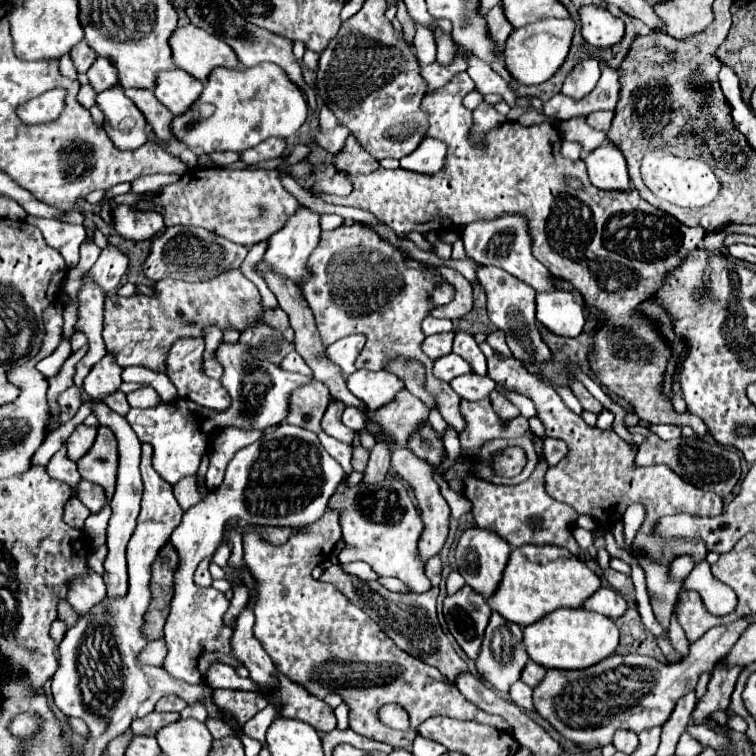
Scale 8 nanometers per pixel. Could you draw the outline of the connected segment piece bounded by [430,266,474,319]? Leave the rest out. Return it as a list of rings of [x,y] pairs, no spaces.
[[[436,266],[444,281],[454,285],[455,295],[453,302],[442,305],[438,309],[432,309],[430,315],[444,317],[444,319],[458,319],[464,317],[470,309],[473,309],[473,289],[471,283],[459,272],[445,266]]]

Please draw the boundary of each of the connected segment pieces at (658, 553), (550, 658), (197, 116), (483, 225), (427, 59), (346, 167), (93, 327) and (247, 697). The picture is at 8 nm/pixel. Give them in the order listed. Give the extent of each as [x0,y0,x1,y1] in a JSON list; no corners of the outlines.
[[480,341,724,563],[524,609,618,669],[174,63,306,153],[462,213,554,291],[414,22,437,66],[332,135,378,175],[73,273,106,387],[214,689,268,725]]

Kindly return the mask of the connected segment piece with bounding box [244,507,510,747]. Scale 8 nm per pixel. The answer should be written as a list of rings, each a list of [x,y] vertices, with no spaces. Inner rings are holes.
[[[326,507],[324,515],[318,521],[310,525],[302,525],[302,527],[292,527],[292,535],[288,543],[282,547],[270,545],[254,529],[248,529],[244,533],[244,563],[248,565],[248,571],[254,577],[254,587],[258,595],[254,601],[254,615],[256,615],[254,637],[262,643],[266,653],[272,657],[278,671],[288,675],[292,681],[298,681],[300,685],[304,685],[316,697],[324,699],[328,693],[338,693],[350,705],[350,727],[356,733],[362,733],[376,741],[390,743],[392,747],[410,747],[416,737],[416,727],[434,715],[478,721],[478,723],[496,727],[500,731],[508,731],[510,725],[506,725],[502,717],[490,715],[478,709],[474,703],[466,701],[466,697],[462,697],[456,685],[448,681],[438,669],[398,649],[394,641],[390,641],[390,637],[362,609],[354,607],[334,585],[316,581],[312,577],[312,570],[323,560],[321,555],[332,553],[340,537],[342,537],[342,531],[338,523],[338,513],[330,507]],[[386,703],[398,703],[406,709],[406,713],[410,715],[410,725],[412,725],[410,731],[394,731],[380,721],[378,711]]]

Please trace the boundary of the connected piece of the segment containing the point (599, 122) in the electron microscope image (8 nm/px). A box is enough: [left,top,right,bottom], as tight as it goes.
[588,111,614,131]

